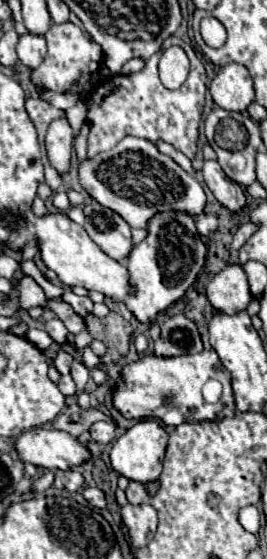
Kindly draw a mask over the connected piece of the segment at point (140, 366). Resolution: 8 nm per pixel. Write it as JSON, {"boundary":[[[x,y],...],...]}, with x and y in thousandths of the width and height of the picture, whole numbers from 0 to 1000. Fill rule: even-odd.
{"boundary":[[[805,626],[655,640],[543,633],[513,648],[491,648],[461,658],[446,691],[423,698],[423,723],[468,748],[581,748],[625,762],[670,762],[685,755],[745,751],[828,751],[843,744],[873,744],[888,733],[865,698],[865,673],[835,662],[835,651]],[[783,676],[805,676],[843,691],[843,708],[813,723],[783,723],[753,708],[753,694]]]}

